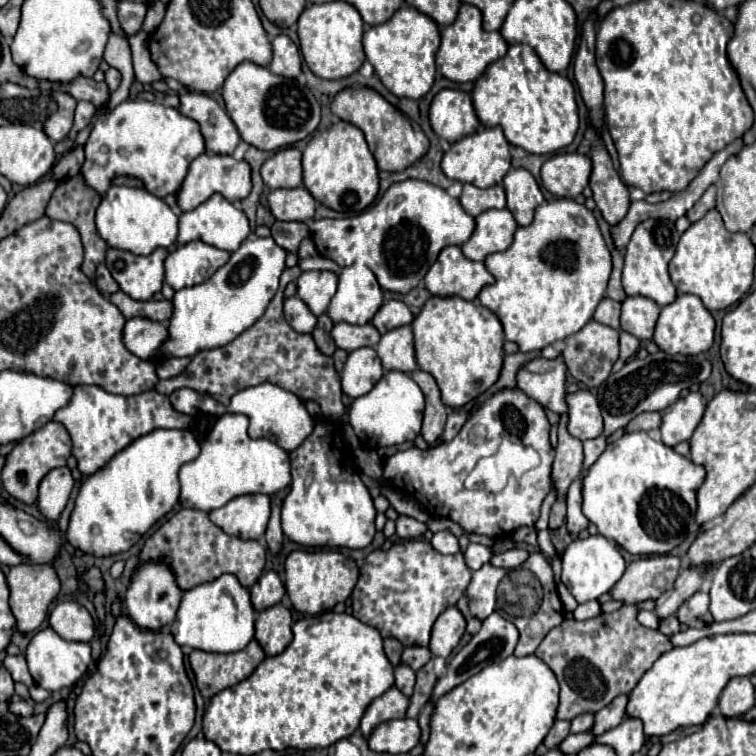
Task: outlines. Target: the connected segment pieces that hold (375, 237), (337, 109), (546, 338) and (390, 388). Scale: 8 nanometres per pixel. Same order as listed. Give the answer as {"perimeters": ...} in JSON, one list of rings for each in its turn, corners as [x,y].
{"perimeters":[[[[404,180],[404,182],[396,182],[392,184],[386,194],[366,212],[354,216],[354,218],[322,218],[322,220],[308,220],[306,222],[308,230],[310,230],[310,238],[314,240],[320,256],[334,260],[340,268],[350,266],[356,260],[362,260],[376,276],[378,284],[382,286],[382,290],[388,292],[398,292],[398,294],[406,294],[410,292],[428,272],[428,268],[434,264],[434,260],[438,258],[438,252],[444,246],[462,246],[474,232],[474,218],[470,214],[466,214],[460,206],[460,202],[452,196],[448,196],[442,188],[424,182],[424,180]]],[[[344,88],[332,100],[332,114],[336,114],[344,122],[358,126],[364,132],[368,148],[374,154],[380,170],[388,170],[388,172],[406,170],[410,164],[414,164],[418,158],[424,156],[424,150],[418,148],[408,116],[396,110],[392,104],[388,104],[372,88]]],[[[570,198],[540,204],[532,224],[514,232],[510,248],[486,256],[484,264],[496,282],[484,286],[478,300],[498,316],[506,340],[516,342],[520,352],[542,350],[586,326],[612,272],[610,250],[594,214]]],[[[390,370],[378,380],[378,384],[366,394],[358,396],[350,406],[350,426],[366,448],[396,446],[402,442],[412,442],[420,434],[424,412],[424,394],[418,384],[404,372]]]]}

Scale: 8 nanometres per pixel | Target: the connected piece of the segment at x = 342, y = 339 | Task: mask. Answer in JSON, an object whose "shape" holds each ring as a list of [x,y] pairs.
{"shape":[[[342,322],[342,324],[334,324],[332,338],[336,342],[336,348],[352,352],[352,350],[358,350],[362,346],[372,346],[374,348],[380,340],[380,334],[372,324],[354,326],[354,324]]]}

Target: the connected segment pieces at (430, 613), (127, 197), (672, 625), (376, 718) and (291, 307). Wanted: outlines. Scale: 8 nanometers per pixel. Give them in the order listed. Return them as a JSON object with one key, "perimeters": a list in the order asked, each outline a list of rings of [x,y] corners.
{"perimeters":[[[[404,540],[390,550],[374,550],[366,558],[352,592],[352,614],[378,628],[384,638],[392,636],[404,646],[428,646],[434,620],[460,600],[470,576],[472,572],[460,552],[444,556],[428,540]]],[[[110,186],[96,212],[96,228],[110,248],[122,248],[136,256],[148,256],[156,248],[170,248],[178,236],[178,216],[170,206],[144,188]]],[[[670,616],[670,618],[662,620],[662,624],[660,624],[658,630],[660,630],[662,634],[666,634],[666,636],[672,636],[672,634],[676,634],[676,632],[680,630],[680,622],[678,622],[676,616]]],[[[392,686],[390,690],[386,690],[382,696],[378,696],[368,706],[368,710],[360,722],[362,736],[368,736],[382,722],[388,722],[392,718],[404,718],[406,708],[408,708],[408,698],[396,686]]],[[[298,296],[284,300],[284,316],[288,324],[300,334],[310,334],[316,326],[316,316],[308,310],[308,306]]]]}

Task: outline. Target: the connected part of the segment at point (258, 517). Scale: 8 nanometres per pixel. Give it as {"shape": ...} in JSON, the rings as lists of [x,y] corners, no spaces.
{"shape":[[[246,494],[232,498],[226,506],[210,512],[210,520],[218,524],[230,536],[242,540],[258,540],[266,532],[270,518],[270,496]]]}

